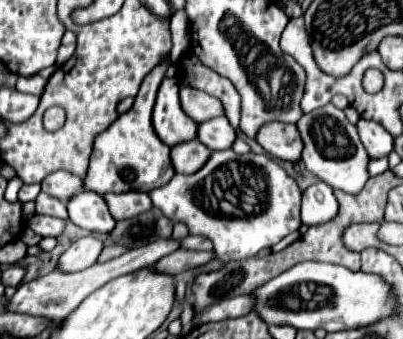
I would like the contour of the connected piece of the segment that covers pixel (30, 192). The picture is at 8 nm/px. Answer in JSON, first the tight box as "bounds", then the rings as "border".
{"bounds":[18,185,40,203],"border":[[[22,185],[22,189],[18,191],[18,199],[20,199],[22,203],[34,201],[34,199],[38,197],[38,193],[40,193],[40,187],[38,187],[38,185]]]}

